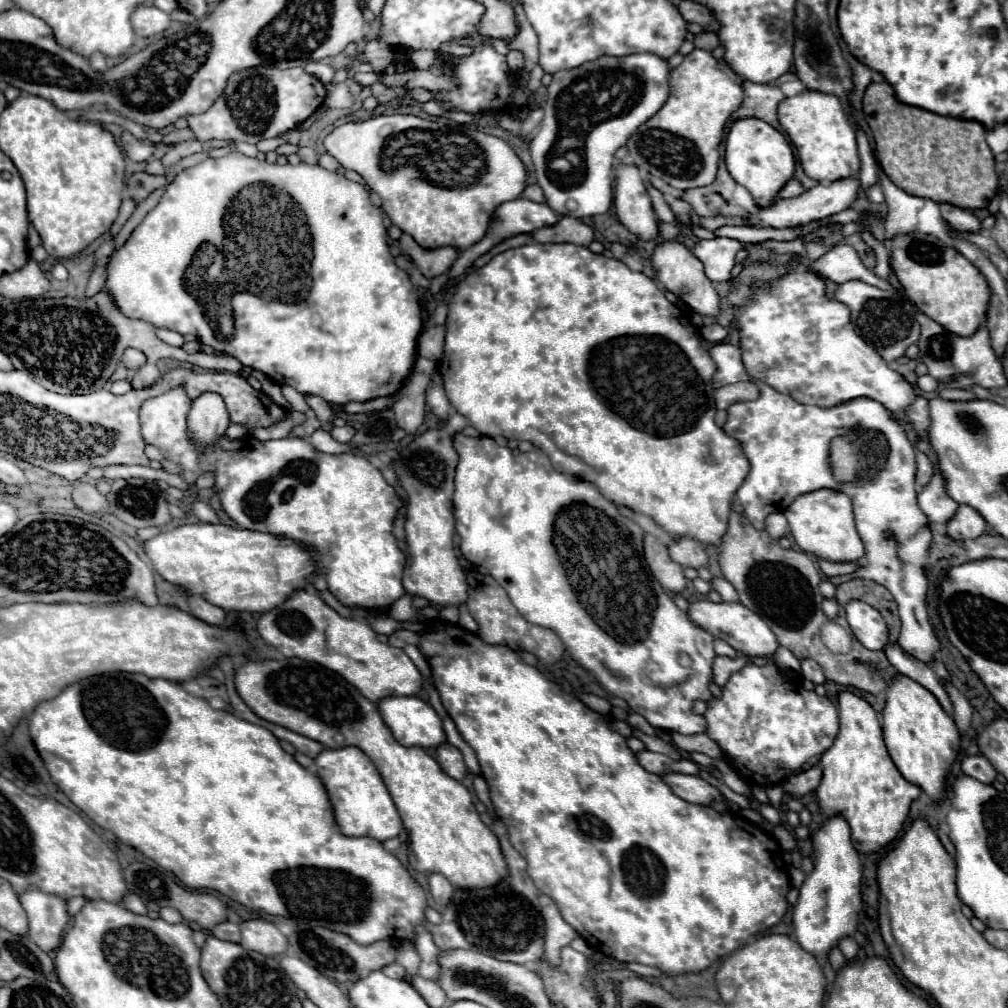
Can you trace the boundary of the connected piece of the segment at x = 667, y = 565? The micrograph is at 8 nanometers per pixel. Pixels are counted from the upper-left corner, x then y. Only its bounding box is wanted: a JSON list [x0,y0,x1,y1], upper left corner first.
[643,534,687,594]

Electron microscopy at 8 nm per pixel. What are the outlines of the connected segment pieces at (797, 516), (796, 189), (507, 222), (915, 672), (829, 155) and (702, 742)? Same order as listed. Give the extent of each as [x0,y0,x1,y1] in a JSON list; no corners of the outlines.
[[785,490,865,562],[779,178,803,198],[447,198,559,280],[885,644,953,716],[779,90,861,182],[673,734,723,758]]

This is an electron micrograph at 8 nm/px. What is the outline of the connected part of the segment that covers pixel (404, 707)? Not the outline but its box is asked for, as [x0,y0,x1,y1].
[377,696,445,748]

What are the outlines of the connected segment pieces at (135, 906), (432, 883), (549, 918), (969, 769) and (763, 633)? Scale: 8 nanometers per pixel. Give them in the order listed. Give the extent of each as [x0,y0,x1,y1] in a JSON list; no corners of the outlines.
[[123,894,147,916],[429,874,453,912],[539,894,577,968],[961,756,997,784],[687,600,779,658]]

